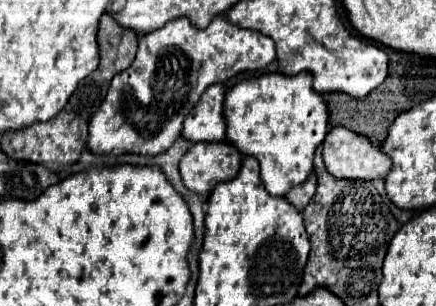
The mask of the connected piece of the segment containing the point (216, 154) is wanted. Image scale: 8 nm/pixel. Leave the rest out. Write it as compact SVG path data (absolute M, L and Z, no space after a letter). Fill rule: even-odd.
M196 142L180 162L184 184L198 194L210 192L218 182L238 174L242 154L230 142Z

